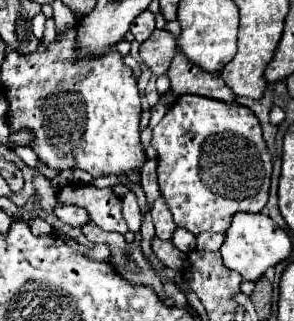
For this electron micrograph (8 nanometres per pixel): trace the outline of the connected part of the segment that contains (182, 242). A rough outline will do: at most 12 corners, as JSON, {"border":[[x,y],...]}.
{"border":[[176,228],[172,242],[178,250],[196,248],[196,236]]}

